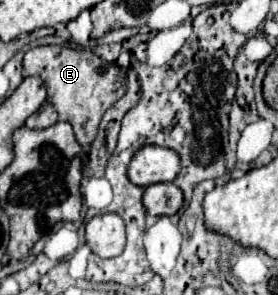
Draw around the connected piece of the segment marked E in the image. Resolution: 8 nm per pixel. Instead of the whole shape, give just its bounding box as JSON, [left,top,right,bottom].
[23,46,127,146]

